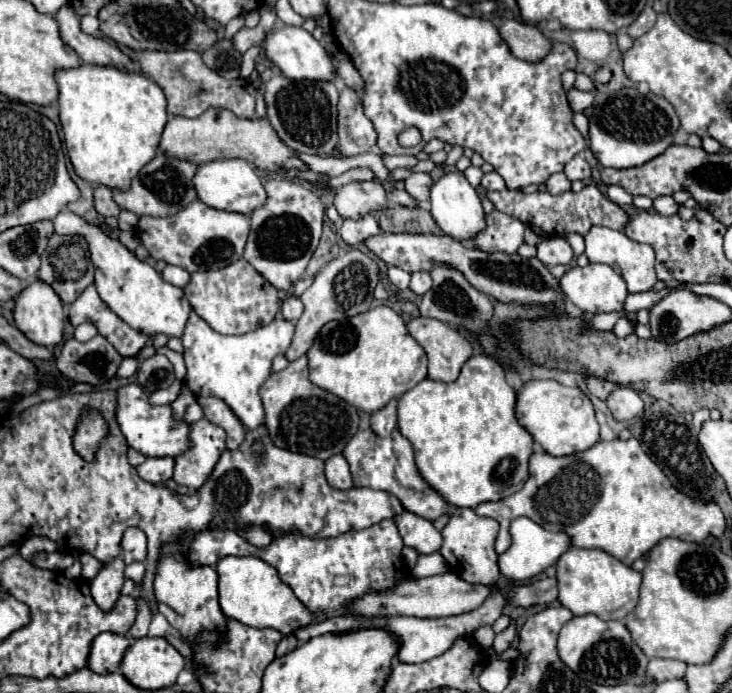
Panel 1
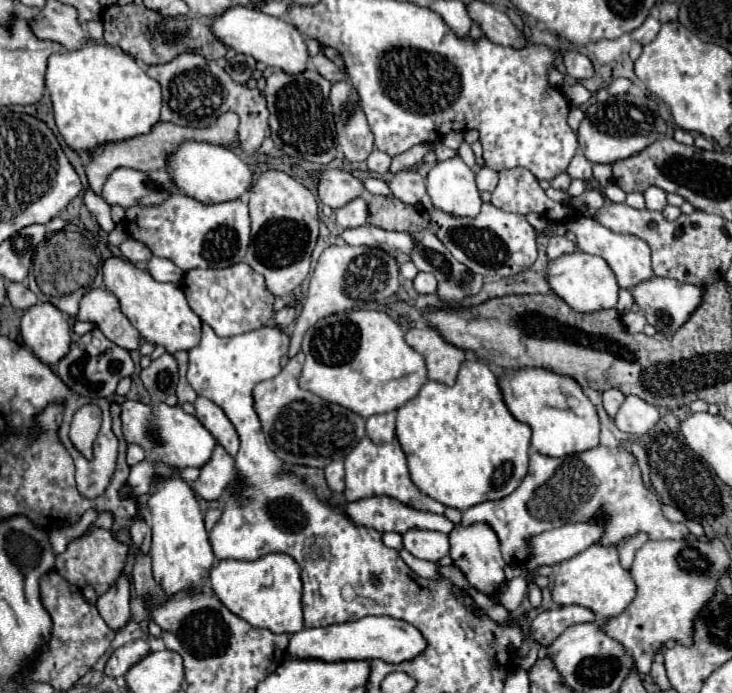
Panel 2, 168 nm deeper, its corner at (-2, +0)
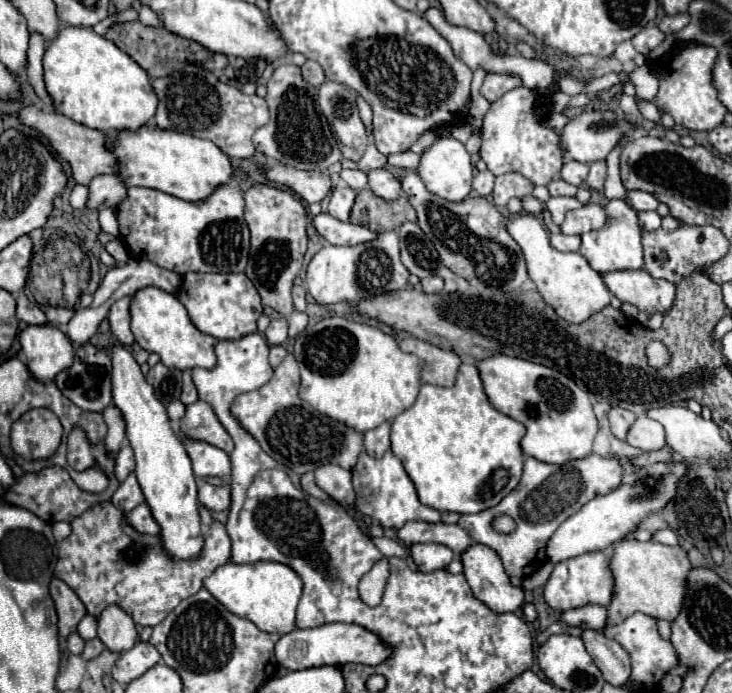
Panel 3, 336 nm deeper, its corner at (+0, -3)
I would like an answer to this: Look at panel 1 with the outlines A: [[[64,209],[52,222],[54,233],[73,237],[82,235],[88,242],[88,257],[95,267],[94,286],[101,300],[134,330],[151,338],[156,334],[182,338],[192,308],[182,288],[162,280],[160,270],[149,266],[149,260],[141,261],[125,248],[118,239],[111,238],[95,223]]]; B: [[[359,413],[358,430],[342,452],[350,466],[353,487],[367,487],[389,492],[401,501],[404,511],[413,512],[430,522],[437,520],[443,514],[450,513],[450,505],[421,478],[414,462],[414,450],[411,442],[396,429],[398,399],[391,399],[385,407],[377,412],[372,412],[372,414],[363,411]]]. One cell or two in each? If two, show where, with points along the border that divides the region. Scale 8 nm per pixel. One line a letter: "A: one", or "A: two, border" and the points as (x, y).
A: one
B: two, border (370, 414), (369, 426), (378, 435), (389, 435), (395, 428)

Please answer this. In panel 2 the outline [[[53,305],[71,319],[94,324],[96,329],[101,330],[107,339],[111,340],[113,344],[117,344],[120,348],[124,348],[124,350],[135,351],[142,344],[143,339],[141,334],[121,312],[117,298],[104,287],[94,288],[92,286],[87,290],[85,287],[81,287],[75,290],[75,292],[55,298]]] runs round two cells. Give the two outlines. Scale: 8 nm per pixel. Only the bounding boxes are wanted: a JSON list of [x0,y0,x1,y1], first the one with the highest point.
[[74,287,142,351],[53,287,86,319]]

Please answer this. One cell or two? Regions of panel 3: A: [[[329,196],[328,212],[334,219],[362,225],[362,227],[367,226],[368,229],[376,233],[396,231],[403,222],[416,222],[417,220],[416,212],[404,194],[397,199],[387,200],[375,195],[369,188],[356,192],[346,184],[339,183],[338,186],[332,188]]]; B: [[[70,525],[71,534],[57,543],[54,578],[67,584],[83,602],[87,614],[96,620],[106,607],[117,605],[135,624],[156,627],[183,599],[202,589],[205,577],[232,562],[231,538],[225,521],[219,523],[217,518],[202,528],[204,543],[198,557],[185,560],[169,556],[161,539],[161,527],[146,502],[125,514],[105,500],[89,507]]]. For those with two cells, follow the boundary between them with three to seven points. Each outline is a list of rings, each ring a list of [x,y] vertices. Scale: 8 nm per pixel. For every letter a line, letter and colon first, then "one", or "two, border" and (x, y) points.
A: two, border (356, 192), (349, 214), (350, 221)
B: two, border (126, 514), (127, 521), (136, 530), (143, 533), (160, 534)

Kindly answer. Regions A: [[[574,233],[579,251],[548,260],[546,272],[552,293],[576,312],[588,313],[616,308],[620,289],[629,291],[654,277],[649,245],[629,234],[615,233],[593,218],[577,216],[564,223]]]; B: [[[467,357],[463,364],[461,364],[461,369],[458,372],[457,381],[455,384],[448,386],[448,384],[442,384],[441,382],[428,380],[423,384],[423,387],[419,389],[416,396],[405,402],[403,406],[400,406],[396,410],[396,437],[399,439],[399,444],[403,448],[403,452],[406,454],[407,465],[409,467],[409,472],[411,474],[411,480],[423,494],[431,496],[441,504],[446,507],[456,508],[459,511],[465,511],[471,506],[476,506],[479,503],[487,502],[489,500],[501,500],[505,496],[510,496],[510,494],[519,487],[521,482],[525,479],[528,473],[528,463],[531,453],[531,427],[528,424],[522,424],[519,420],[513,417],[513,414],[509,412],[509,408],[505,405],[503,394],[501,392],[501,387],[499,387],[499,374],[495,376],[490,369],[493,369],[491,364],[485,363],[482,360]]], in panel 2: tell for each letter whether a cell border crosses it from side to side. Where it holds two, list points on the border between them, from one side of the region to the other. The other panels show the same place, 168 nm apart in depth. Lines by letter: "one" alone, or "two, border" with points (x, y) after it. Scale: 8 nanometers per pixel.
A: two, border (579, 251), (598, 255), (609, 266), (620, 288)
B: one

